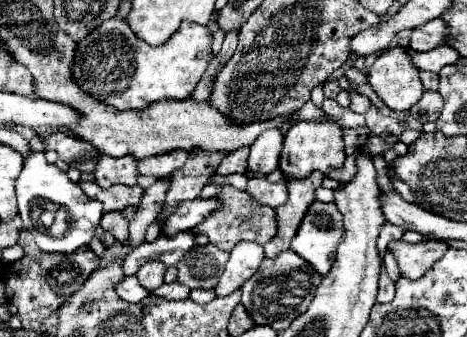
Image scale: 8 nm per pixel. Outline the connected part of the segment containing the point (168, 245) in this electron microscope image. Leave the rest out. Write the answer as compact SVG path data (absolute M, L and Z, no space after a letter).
M180 231L176 237L160 235L154 243L142 243L140 247L128 253L128 259L124 261L124 273L136 275L142 263L148 263L154 259L162 261L164 265L176 265L178 259L182 259L182 255L192 245L194 245L194 235L190 231Z

